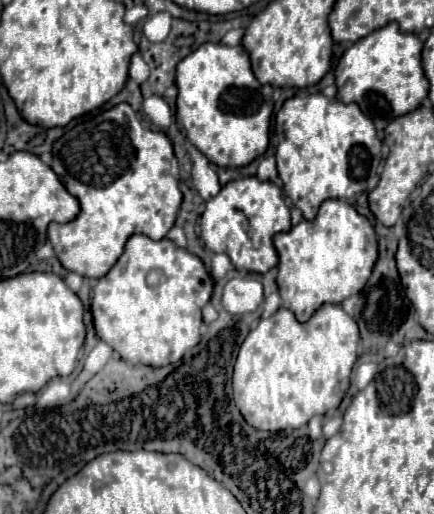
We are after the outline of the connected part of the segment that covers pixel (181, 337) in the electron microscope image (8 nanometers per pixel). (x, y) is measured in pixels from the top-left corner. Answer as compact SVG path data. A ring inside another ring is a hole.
M134 234L128 238L124 254L116 262L116 266L98 280L94 286L92 298L92 314L94 328L102 342L110 344L126 362L144 364L150 368L160 368L178 362L190 348L200 342L200 326L202 326L202 308L210 302L214 290L214 280L206 272L202 260L182 248L178 248L168 238L158 242L148 236ZM150 272L154 272L154 282L148 282Z

